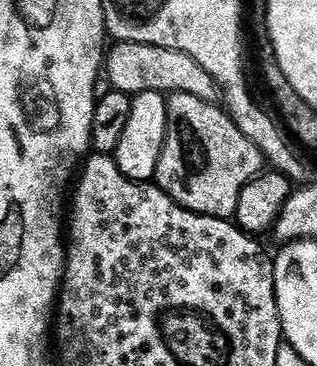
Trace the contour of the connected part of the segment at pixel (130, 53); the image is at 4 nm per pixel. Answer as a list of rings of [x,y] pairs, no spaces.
[[[130,40],[117,42],[108,49],[103,61],[104,79],[109,79],[108,87],[114,92],[125,92],[129,96],[135,97],[144,92],[160,92],[162,94],[172,94],[182,92],[191,94],[195,98],[205,100],[209,104],[217,104],[219,93],[217,83],[187,54],[179,50],[167,50],[159,46],[147,46],[146,44],[136,44]]]

